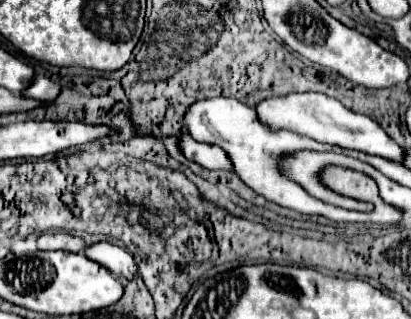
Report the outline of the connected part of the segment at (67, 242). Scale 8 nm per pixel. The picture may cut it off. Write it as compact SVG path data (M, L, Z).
M48 233L38 237L38 249L42 251L54 251L54 249L62 249L62 251L82 251L84 241L76 235L70 233Z

